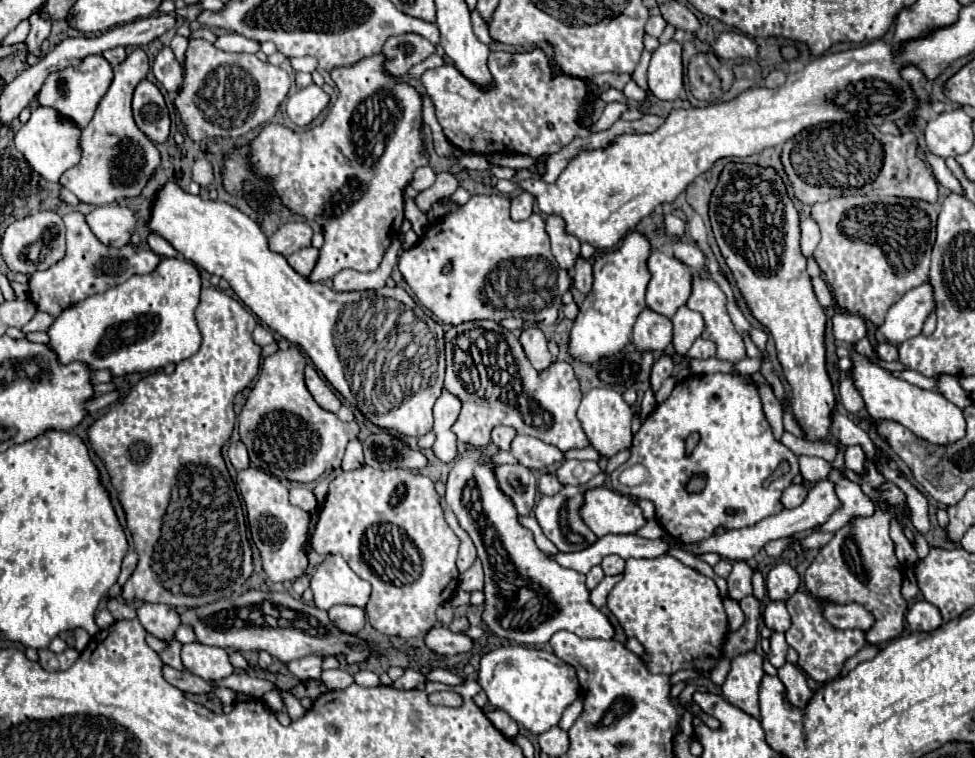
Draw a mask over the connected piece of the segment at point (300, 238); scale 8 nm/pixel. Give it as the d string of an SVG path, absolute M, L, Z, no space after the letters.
M288 222L276 230L276 234L270 238L268 244L272 252L290 256L300 248L310 246L310 240L312 240L312 228L306 222Z

